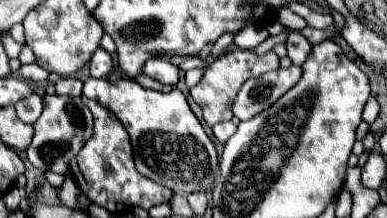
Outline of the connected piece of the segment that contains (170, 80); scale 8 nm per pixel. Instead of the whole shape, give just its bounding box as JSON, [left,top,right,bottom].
[143,57,179,87]

